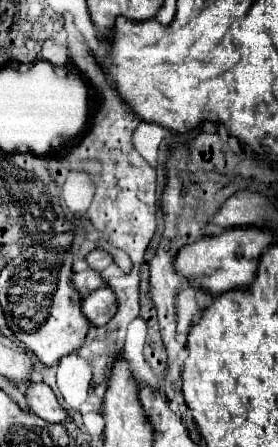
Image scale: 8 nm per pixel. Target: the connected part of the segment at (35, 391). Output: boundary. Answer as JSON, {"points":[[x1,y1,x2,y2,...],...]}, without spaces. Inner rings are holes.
{"points":[[33,382,25,388,25,398,33,414,41,416,49,422,65,422,69,420,67,410,57,402,53,390,43,382]]}

